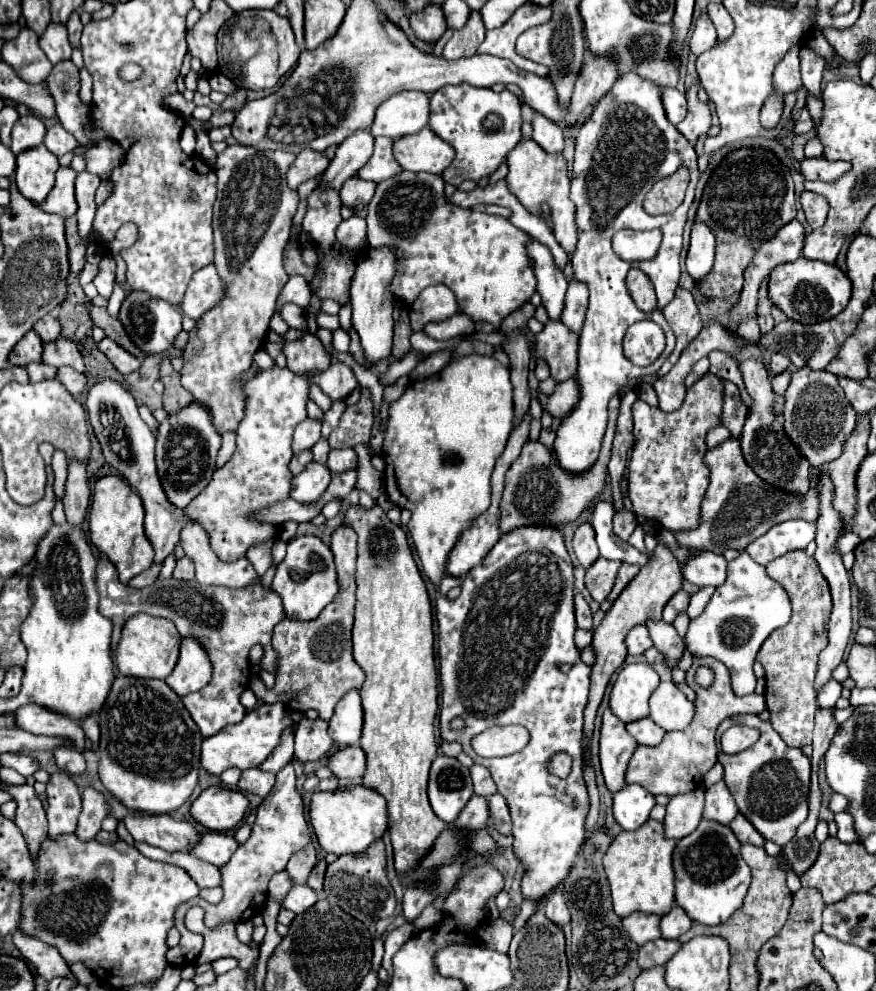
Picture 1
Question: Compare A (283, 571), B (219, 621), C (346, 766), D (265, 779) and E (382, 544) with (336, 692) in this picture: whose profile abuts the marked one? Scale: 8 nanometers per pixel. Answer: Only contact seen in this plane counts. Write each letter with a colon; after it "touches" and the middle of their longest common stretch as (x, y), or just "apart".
A: touches (333, 597)
B: touches (273, 647)
C: apart
D: apart
E: touches (354, 605)

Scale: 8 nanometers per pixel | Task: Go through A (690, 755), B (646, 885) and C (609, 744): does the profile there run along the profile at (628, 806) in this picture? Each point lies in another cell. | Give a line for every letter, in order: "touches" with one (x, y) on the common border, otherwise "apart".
A: touches (643, 787)
B: touches (636, 828)
C: touches (619, 790)

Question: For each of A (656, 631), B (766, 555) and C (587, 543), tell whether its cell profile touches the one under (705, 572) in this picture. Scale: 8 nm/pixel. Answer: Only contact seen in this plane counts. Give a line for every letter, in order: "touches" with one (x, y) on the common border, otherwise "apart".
A: apart
B: apart
C: apart

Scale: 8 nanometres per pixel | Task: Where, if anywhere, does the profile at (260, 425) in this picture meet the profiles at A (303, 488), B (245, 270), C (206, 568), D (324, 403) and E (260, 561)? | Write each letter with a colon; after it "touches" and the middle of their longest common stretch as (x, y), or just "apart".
A: touches (291, 487)
B: touches (243, 406)
C: touches (213, 547)
D: touches (321, 390)
E: touches (258, 542)

